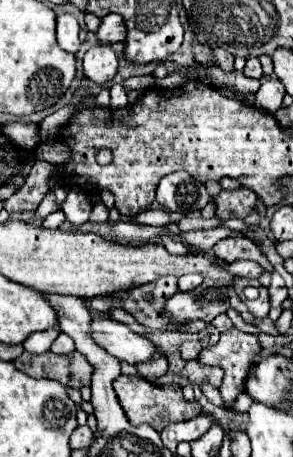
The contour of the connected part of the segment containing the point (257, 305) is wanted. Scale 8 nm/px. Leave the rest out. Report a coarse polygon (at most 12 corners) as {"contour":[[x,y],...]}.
{"contour":[[264,286],[258,288],[256,300],[242,302],[256,318],[266,318],[270,310],[268,292]]}

